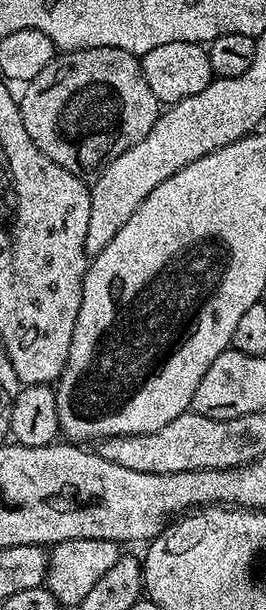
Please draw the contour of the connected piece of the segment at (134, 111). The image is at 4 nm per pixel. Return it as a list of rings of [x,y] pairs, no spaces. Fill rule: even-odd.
[[[94,46],[57,54],[50,62],[50,66],[46,66],[46,70],[42,70],[42,74],[38,74],[38,78],[27,81],[23,85],[24,93],[19,93],[18,96],[22,126],[26,126],[26,134],[30,134],[30,138],[34,138],[34,146],[38,146],[38,150],[42,150],[42,154],[46,154],[46,158],[50,158],[54,162],[58,162],[58,166],[70,170],[70,174],[81,178],[92,178],[114,158],[118,158],[118,154],[122,154],[126,150],[130,150],[130,146],[142,142],[142,138],[146,138],[146,134],[150,134],[154,122],[160,117],[162,105],[158,98],[154,98],[154,90],[150,90],[150,82],[146,82],[146,74],[142,70],[140,61],[141,57],[130,54],[126,50],[118,50],[114,46]]]

